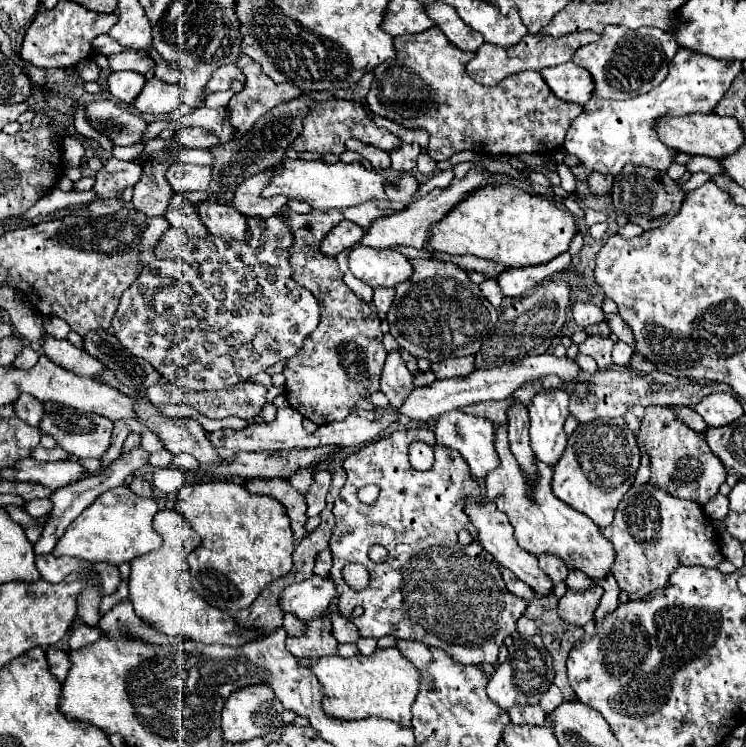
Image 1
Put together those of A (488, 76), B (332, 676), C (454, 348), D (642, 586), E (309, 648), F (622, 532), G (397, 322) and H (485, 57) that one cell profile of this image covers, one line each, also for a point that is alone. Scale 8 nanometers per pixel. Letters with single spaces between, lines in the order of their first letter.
A H
B
C G
D F
E

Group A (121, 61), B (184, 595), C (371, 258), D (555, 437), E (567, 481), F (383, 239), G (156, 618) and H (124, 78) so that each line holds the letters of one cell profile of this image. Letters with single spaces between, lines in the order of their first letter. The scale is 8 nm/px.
A
B G
C
D
E
F
H

